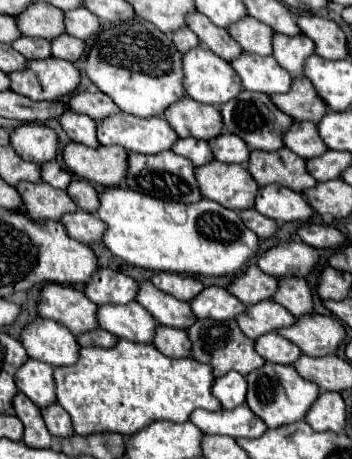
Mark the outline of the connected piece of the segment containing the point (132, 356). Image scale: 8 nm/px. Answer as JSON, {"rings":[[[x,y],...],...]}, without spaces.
{"rings":[[[118,340],[118,344],[108,350],[98,346],[82,348],[78,364],[56,368],[54,380],[56,380],[58,404],[72,416],[74,432],[78,436],[98,434],[98,432],[116,432],[122,436],[134,436],[136,432],[158,420],[186,422],[192,410],[196,408],[204,408],[210,412],[222,410],[218,398],[212,394],[214,376],[208,364],[196,362],[194,358],[170,360],[168,356],[158,352],[154,344],[136,344],[128,340]]]}

